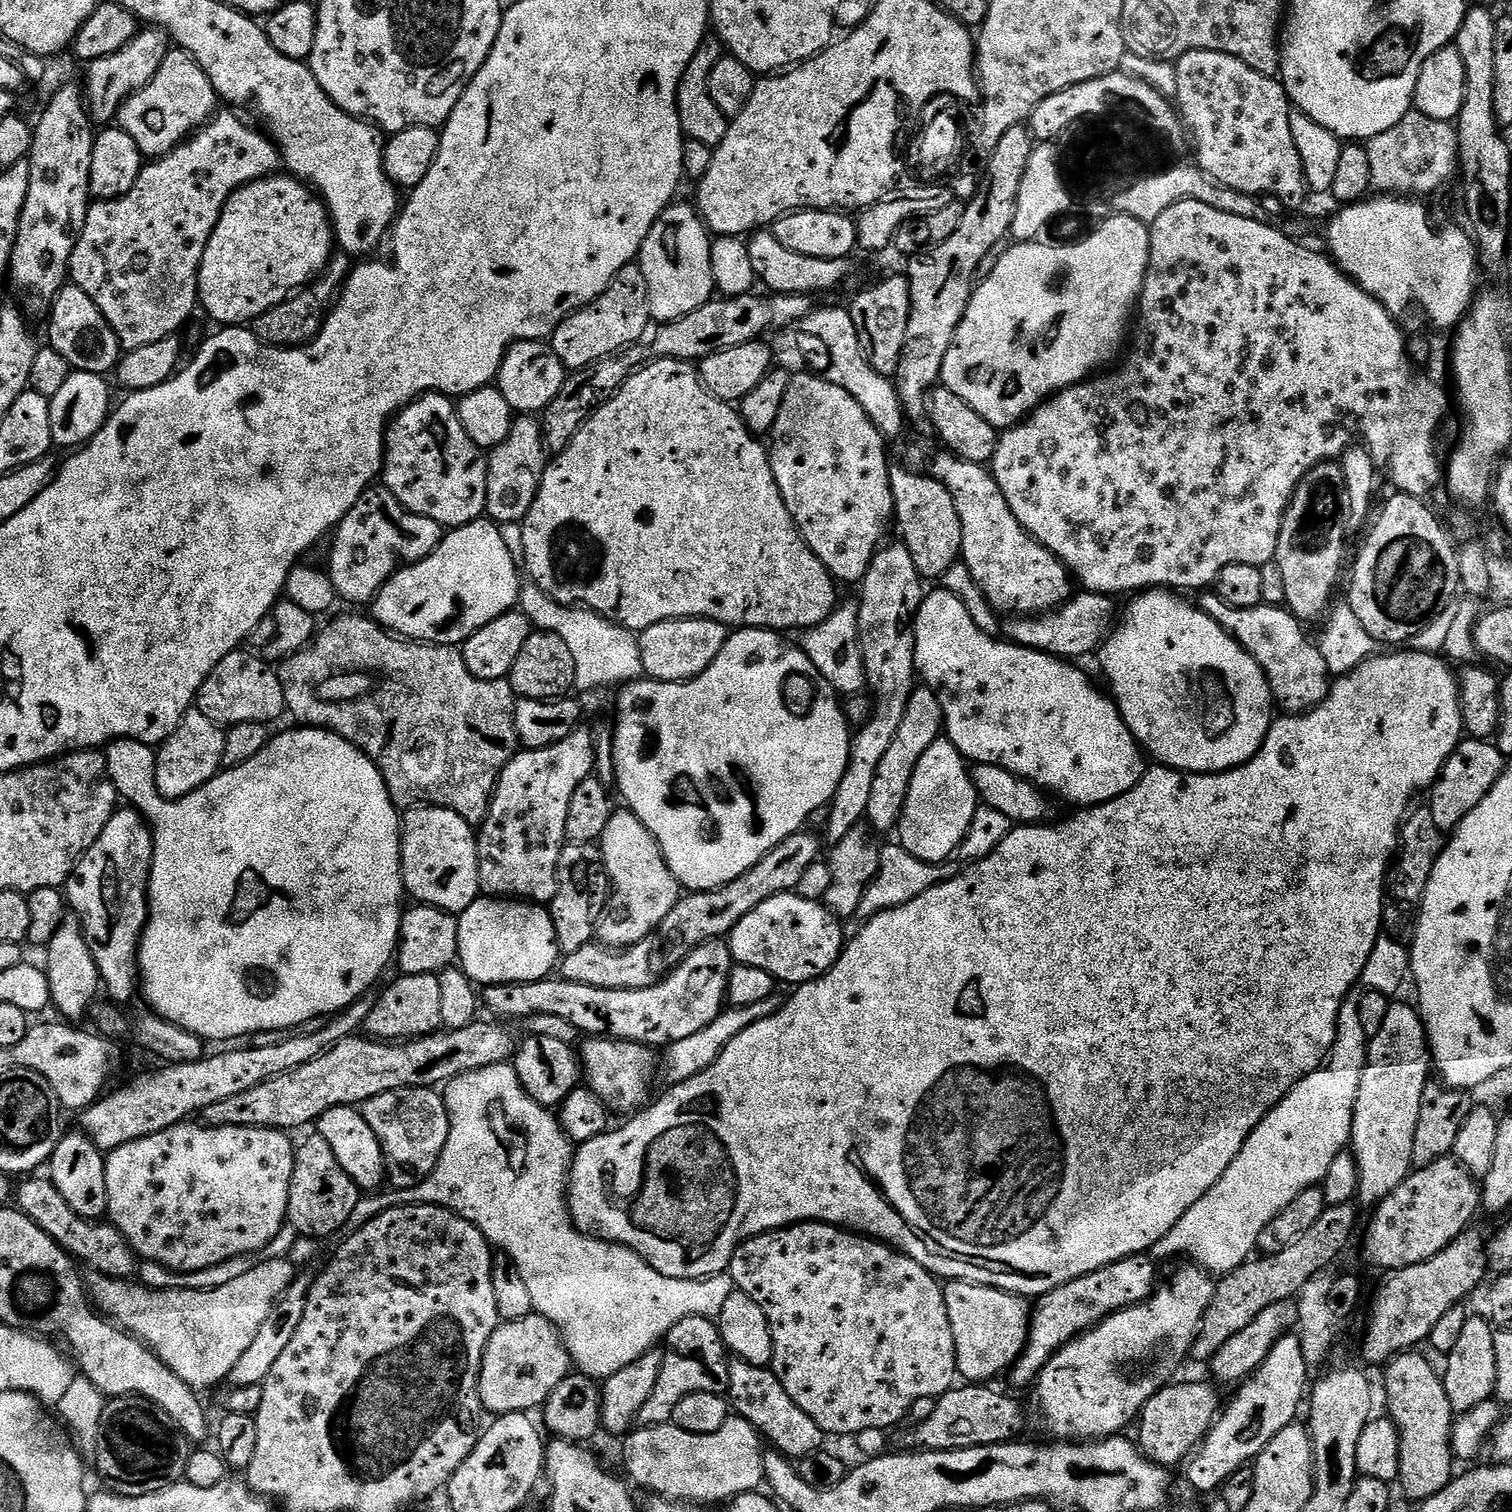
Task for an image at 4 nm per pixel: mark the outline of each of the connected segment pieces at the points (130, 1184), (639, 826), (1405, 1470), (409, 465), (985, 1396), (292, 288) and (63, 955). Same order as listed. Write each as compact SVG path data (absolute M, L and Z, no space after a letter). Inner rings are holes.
M181 1122L164 1130L158 1130L136 1142L126 1142L114 1151L107 1153L104 1165L106 1166L106 1190L108 1191L108 1207L111 1215L116 1215L115 1221L123 1228L124 1235L134 1245L135 1251L148 1260L158 1260L168 1267L185 1268L188 1272L196 1272L202 1268L213 1269L234 1257L245 1257L250 1252L267 1249L269 1244L282 1230L288 1220L288 1203L290 1202L290 1178L294 1174L297 1145L287 1131L279 1128L264 1128L261 1124L226 1126L207 1124L205 1122Z
M617 810L610 818L606 830L601 834L598 841L600 853L604 855L604 866L608 873L611 887L614 889L614 900L616 896L616 920L624 932L632 931L631 939L636 942L645 938L659 929L660 923L674 910L674 906L682 895L682 885L672 873L670 866L660 844L656 841L654 834L644 825L631 810Z
M1407 1350L1388 1361L1384 1372L1384 1392L1388 1395L1387 1415L1395 1421L1400 1430L1400 1475L1398 1484L1404 1487L1412 1502L1419 1502L1438 1494L1454 1478L1452 1464L1452 1422L1454 1409L1444 1389L1441 1373L1420 1353L1420 1350Z
M426 392L411 400L392 417L384 441L382 484L420 516L437 520L445 529L460 528L481 519L488 506L488 462L485 449L478 447L460 421L460 413L451 395Z
M972 1382L968 1388L954 1386L939 1397L934 1412L925 1420L913 1423L909 1432L904 1432L900 1440L905 1449L923 1450L934 1448L969 1448L986 1444L1006 1444L1017 1439L1024 1428L1024 1408L1012 1396L995 1392L992 1386L981 1386Z
M271 174L263 176L260 180L252 180L249 184L245 184L244 187L239 188L226 202L226 206L222 210L222 214L218 218L214 230L210 234L210 242L202 254L202 262L200 263L199 303L202 305L202 308L205 308L205 310L217 320L217 325L244 326L249 322L255 322L259 316L266 314L266 310L278 306L285 298L293 295L297 290L311 285L308 283L310 283L311 280L313 283L313 281L319 277L320 273L328 267L328 261L331 260L334 255L334 229L324 201L314 195L313 189L309 187L305 181L291 174L280 175L281 174Z
M69 914L64 917L62 926L58 926L58 934L48 941L48 964L46 971L49 976L51 1003L61 1012L63 1019L68 1022L80 1022L84 1015L89 1015L94 1001L97 999L96 991L101 991L102 981L100 968L92 953L92 945L88 935L84 933L84 926L80 917ZM93 999L93 1000L92 1000ZM89 1007L89 1008L88 1008Z

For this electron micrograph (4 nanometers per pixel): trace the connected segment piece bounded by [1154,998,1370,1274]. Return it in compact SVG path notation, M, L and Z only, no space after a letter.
M1345 1000L1336 1027L1336 1041L1327 1060L1318 1070L1301 1078L1268 1111L1266 1118L1258 1122L1250 1138L1246 1138L1238 1158L1230 1162L1226 1174L1222 1174L1222 1178L1218 1178L1218 1182L1214 1182L1214 1186L1210 1186L1210 1190L1202 1194L1202 1198L1198 1198L1198 1202L1194 1202L1186 1214L1182 1214L1182 1218L1178 1218L1170 1234L1166 1234L1166 1238L1156 1244L1154 1252L1157 1257L1184 1255L1184 1258L1199 1264L1201 1268L1207 1268L1214 1274L1223 1274L1242 1266L1257 1251L1256 1243L1263 1232L1269 1231L1272 1220L1308 1187L1319 1185L1330 1170L1330 1162L1334 1162L1334 1158L1338 1158L1338 1154L1349 1147L1354 1102L1358 1098L1362 1070L1368 1063L1369 1039L1366 1030L1362 1030L1362 1018L1358 1015L1356 1000Z

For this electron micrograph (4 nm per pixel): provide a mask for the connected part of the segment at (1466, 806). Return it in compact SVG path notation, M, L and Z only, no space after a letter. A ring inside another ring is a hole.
M1475 738L1461 739L1460 744L1450 754L1450 758L1444 762L1444 768L1440 772L1440 777L1430 789L1432 801L1430 807L1434 822L1445 834L1456 831L1456 827L1490 794L1494 782L1504 772L1506 767L1506 757L1502 755L1500 749L1496 747L1491 739L1478 740Z

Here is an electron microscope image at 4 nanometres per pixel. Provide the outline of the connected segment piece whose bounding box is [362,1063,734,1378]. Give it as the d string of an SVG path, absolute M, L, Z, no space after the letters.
M511 1063L494 1064L492 1066L486 1066L485 1068L478 1068L473 1072L467 1072L466 1074L462 1074L461 1076L455 1076L454 1079L447 1081L446 1089L447 1088L448 1093L445 1094L444 1100L446 1103L448 1103L448 1108L446 1105L444 1105L443 1098L440 1097L438 1093L436 1093L439 1091L437 1091L435 1087L395 1088L394 1090L390 1090L389 1092L383 1092L382 1094L378 1094L374 1099L367 1101L367 1103L363 1105L362 1111L364 1113L364 1116L370 1122L370 1126L373 1128L373 1130L375 1130L378 1134L380 1141L384 1146L384 1155L389 1165L396 1167L397 1164L398 1167L405 1168L406 1171L413 1172L413 1174L416 1176L429 1175L428 1180L422 1181L421 1184L417 1186L417 1188L406 1189L405 1192L402 1193L400 1197L398 1197L399 1203L442 1204L445 1208L451 1208L452 1211L460 1213L461 1216L465 1216L467 1220L473 1220L474 1223L477 1224L478 1227L480 1227L481 1230L484 1231L484 1235L488 1237L489 1241L491 1241L493 1245L499 1246L499 1244L505 1244L505 1246L508 1247L509 1254L512 1255L509 1256L511 1263L516 1264L522 1270L522 1278L526 1278L526 1286L530 1289L530 1298L532 1299L533 1309L535 1309L535 1311L539 1313L539 1315L547 1317L548 1320L551 1320L552 1323L560 1329L560 1335L564 1337L564 1345L567 1346L568 1353L572 1356L572 1363L573 1365L575 1365L577 1369L579 1369L581 1373L584 1373L585 1375L590 1375L594 1378L607 1378L609 1376L613 1376L618 1370L622 1370L622 1366L630 1366L630 1362L634 1362L638 1358L642 1358L642 1354L646 1354L647 1352L653 1351L653 1349L655 1349L657 1345L659 1345L656 1343L658 1343L659 1340L661 1343L661 1341L663 1341L665 1337L667 1337L669 1330L671 1330L671 1328L674 1327L674 1325L676 1325L682 1318L686 1318L687 1316L706 1316L709 1318L719 1317L720 1311L722 1310L722 1306L726 1306L726 1298L730 1298L730 1294L732 1293L732 1291L734 1291L734 1285L732 1283L731 1275L721 1274L718 1276L706 1276L703 1280L679 1280L678 1278L674 1278L673 1276L667 1276L666 1274L662 1274L661 1272L659 1272L659 1270L656 1269L656 1267L654 1267L653 1264L649 1264L647 1260L643 1259L640 1253L637 1252L634 1248L629 1248L625 1245L617 1244L615 1242L609 1242L607 1239L597 1238L595 1235L592 1235L593 1237L587 1236L586 1233L579 1232L579 1230L584 1230L581 1230L574 1223L574 1213L570 1207L570 1173L572 1171L572 1162L574 1159L573 1141L570 1139L563 1123L561 1123L561 1121L558 1119L557 1113L555 1116L555 1114L552 1113L555 1111L553 1111L551 1107L541 1104L540 1101L535 1100L535 1098L532 1097L528 1093L528 1091L525 1090L524 1084L520 1081L519 1074L516 1072L515 1067L513 1067Z

